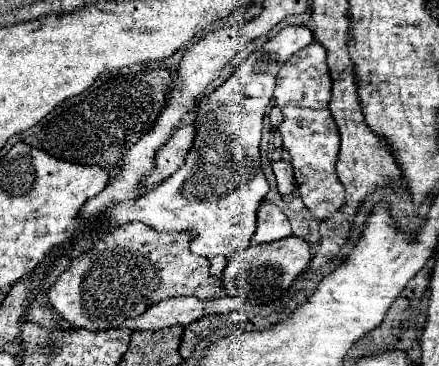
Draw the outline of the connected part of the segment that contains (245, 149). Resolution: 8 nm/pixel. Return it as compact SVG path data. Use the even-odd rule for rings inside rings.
M290 25L270 37L238 69L234 68L234 56L228 49L228 55L222 55L224 67L220 77L200 95L204 99L200 99L196 111L196 143L186 163L146 195L113 205L101 221L111 227L141 221L162 233L188 231L192 233L190 251L206 259L214 259L216 255L230 257L234 251L246 249L256 231L256 211L270 189L260 167L258 145L262 119L274 93L274 79L280 67L312 41L314 33L310 27Z

